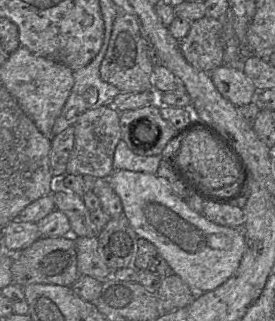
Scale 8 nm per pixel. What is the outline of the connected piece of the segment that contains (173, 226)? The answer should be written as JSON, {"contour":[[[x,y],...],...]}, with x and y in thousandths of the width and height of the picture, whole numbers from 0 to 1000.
{"contour":[[[415,530],[389,564],[436,614],[447,660],[502,735],[560,760],[625,847],[702,907],[771,907],[865,838],[891,782],[880,713],[793,701],[702,657],[567,542]]]}

